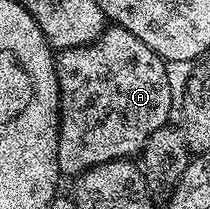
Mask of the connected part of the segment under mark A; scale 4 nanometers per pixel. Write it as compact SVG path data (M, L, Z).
M112 24L93 43L58 50L55 74L59 88L57 163L64 178L74 179L101 163L142 154L149 135L168 124L173 96L168 62L145 47L133 31Z

